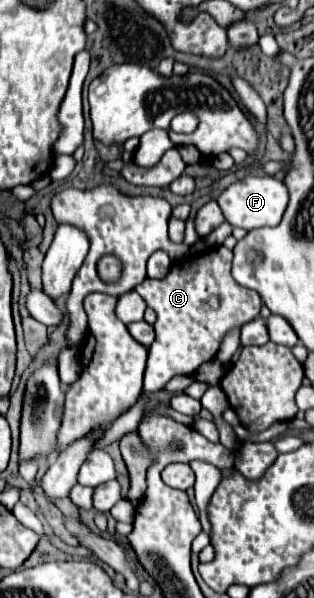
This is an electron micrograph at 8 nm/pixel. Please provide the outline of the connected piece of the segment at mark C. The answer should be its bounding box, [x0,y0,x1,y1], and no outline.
[136,246,262,392]

